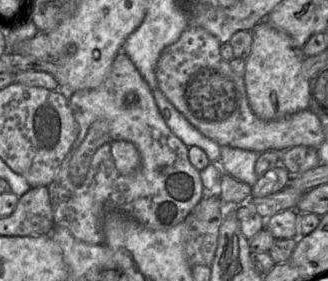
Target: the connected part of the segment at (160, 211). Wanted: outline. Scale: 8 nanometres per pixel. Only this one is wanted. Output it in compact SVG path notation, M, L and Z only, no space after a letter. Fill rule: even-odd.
M123 51L116 55L110 73L100 86L68 94L68 99L79 133L54 179L47 186L54 225L68 229L82 242L99 245L104 244L103 221L110 212L120 212L152 230L167 230L184 221L206 195L200 171L189 160L189 147L164 121L152 91L128 55ZM119 140L132 142L140 152L141 168L132 175L122 175L115 166L111 144Z

